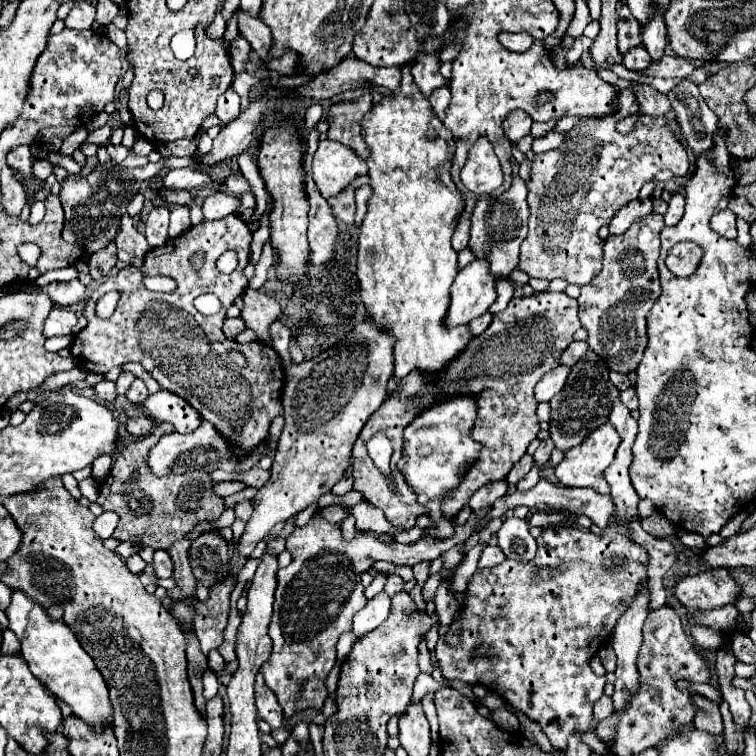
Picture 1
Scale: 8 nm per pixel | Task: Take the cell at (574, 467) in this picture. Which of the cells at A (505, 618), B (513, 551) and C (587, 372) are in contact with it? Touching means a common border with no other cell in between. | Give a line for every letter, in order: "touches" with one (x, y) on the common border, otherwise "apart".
A: touches (613, 456)
B: apart
C: touches (587, 436)

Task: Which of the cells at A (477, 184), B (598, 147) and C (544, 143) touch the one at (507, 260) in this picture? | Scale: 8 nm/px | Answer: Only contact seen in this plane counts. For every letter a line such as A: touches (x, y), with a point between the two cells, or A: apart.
A: touches (488, 194)
B: touches (528, 223)
C: apart

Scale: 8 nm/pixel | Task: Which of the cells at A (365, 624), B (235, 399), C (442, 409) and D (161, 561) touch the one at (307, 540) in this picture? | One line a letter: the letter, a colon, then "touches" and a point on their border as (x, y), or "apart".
A: touches (352, 618)
B: apart
C: touches (445, 538)
D: apart

